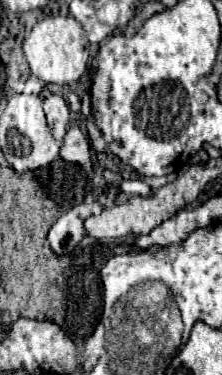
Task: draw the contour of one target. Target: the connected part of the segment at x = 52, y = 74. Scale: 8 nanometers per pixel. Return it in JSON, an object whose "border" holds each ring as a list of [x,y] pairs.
{"border":[[[51,16],[37,22],[31,34],[25,38],[23,50],[31,66],[31,74],[51,84],[77,82],[83,76],[89,60],[89,40],[85,38],[81,24],[73,16]]]}

